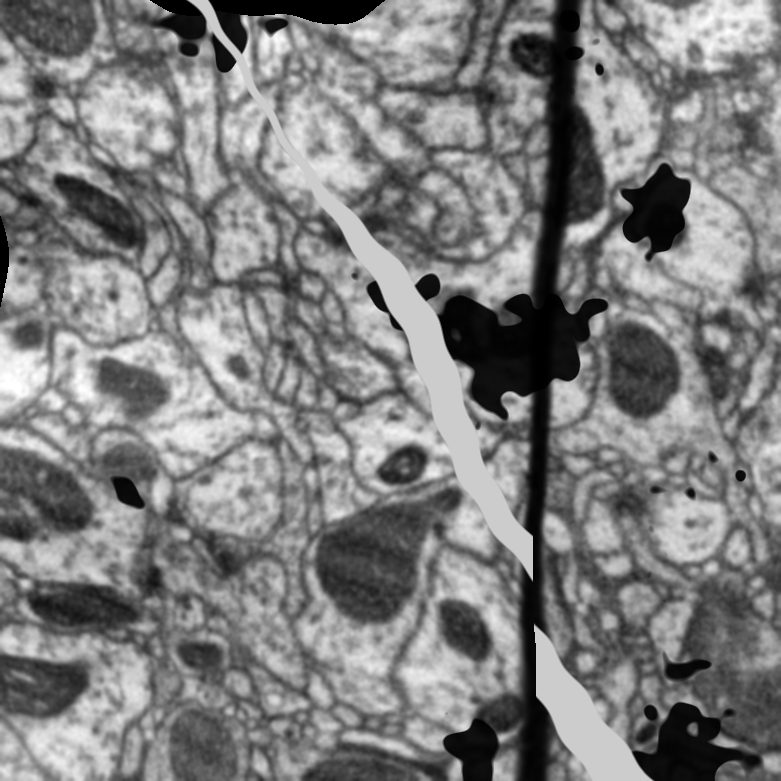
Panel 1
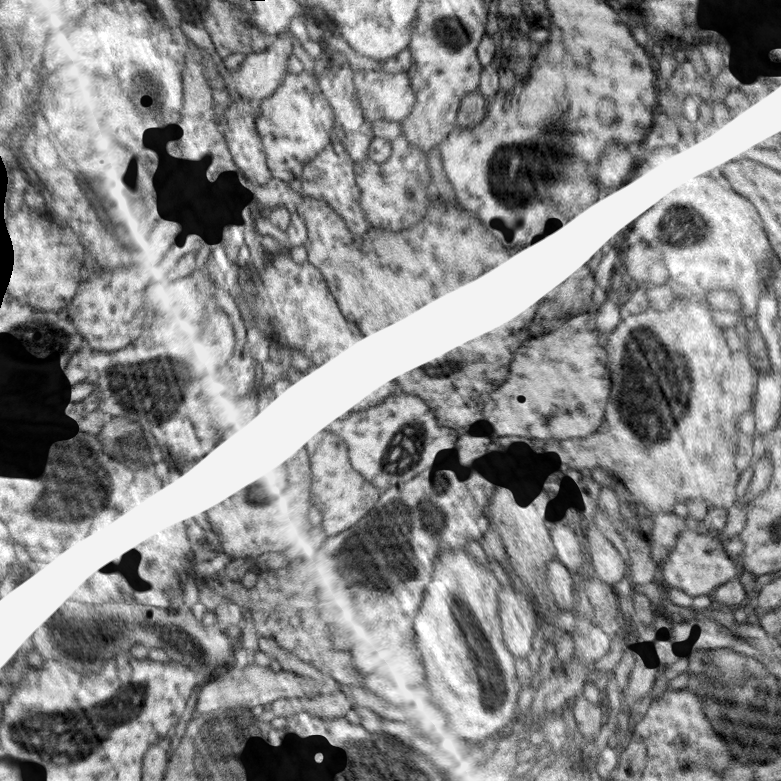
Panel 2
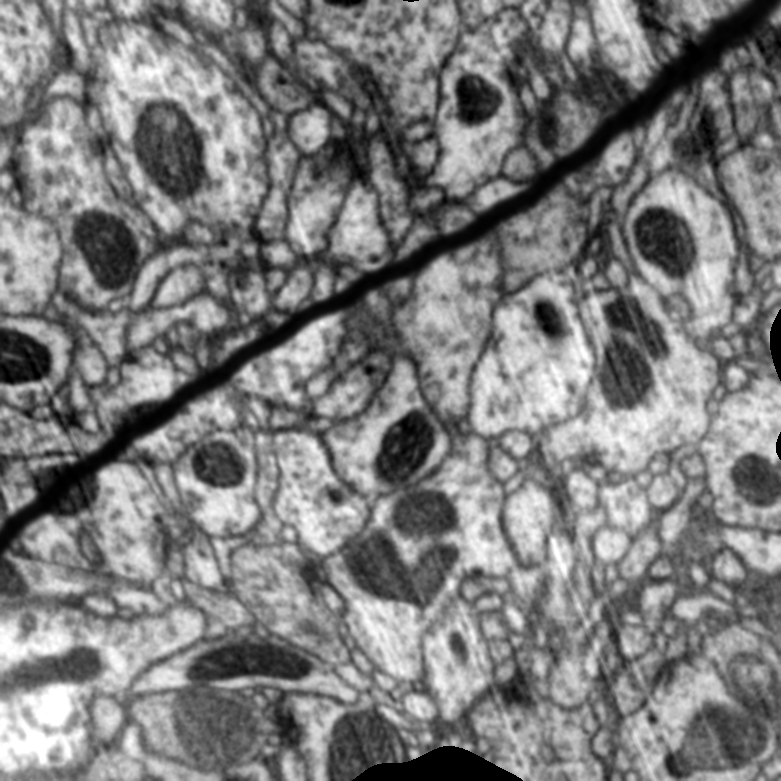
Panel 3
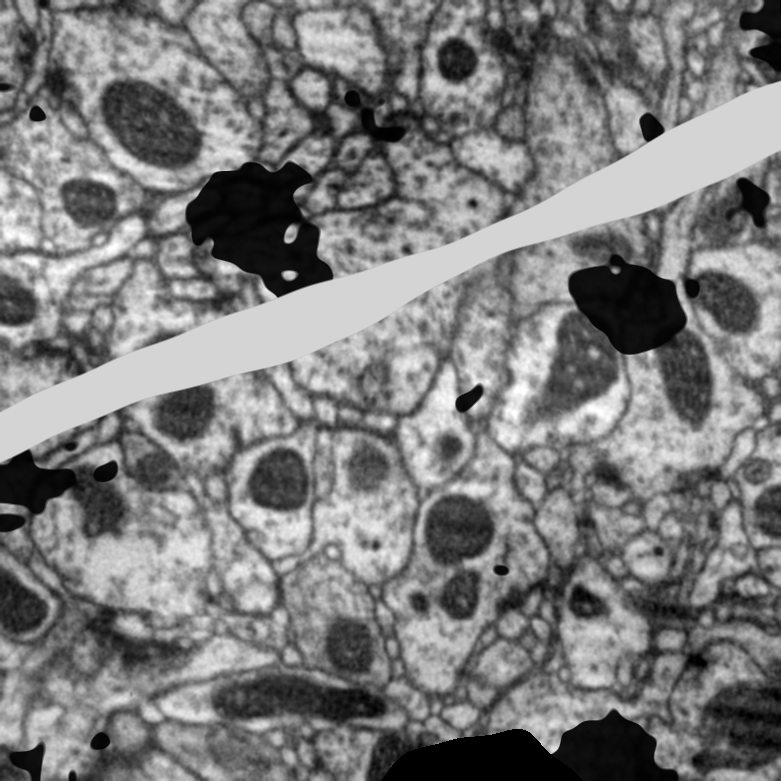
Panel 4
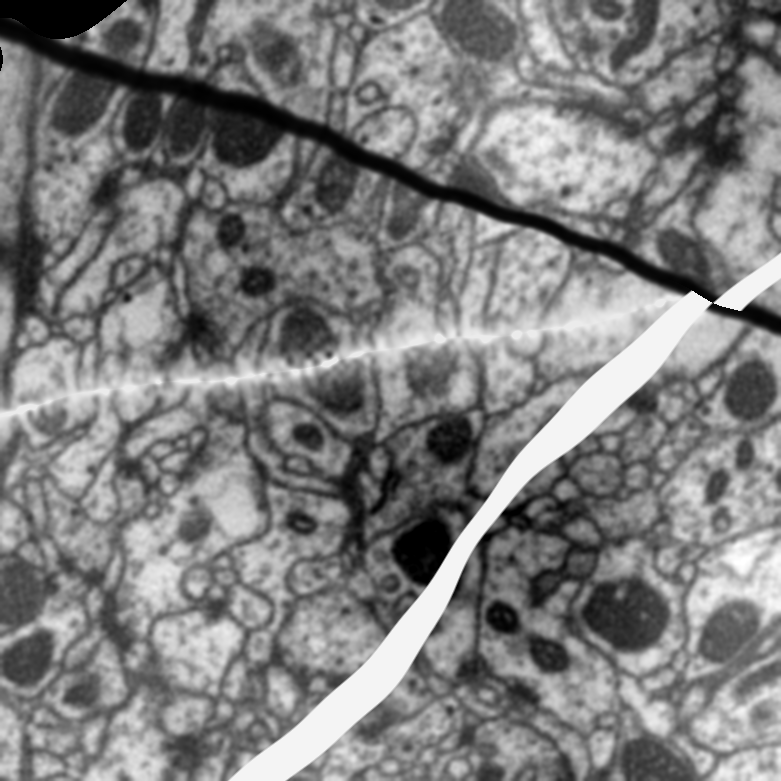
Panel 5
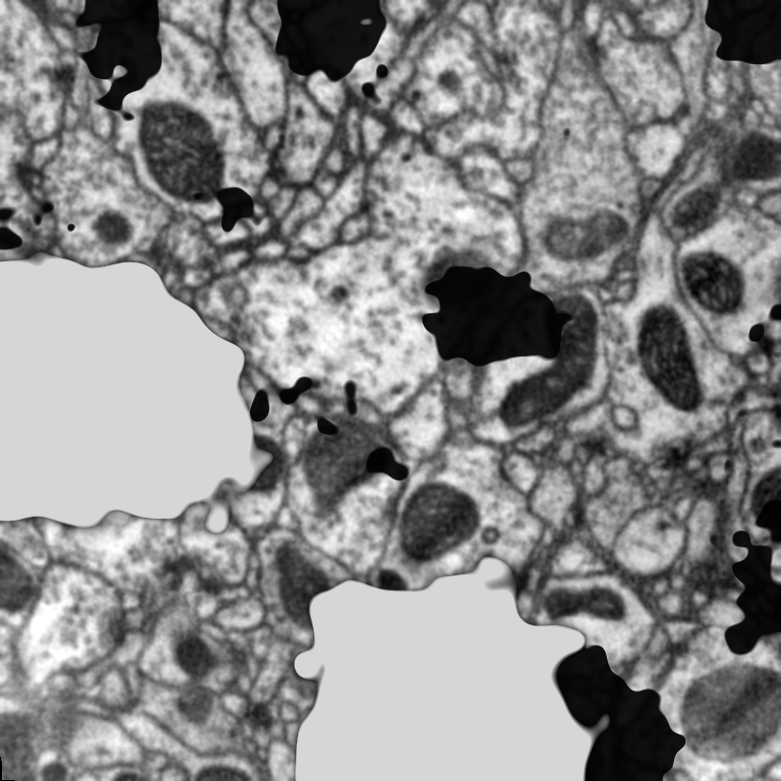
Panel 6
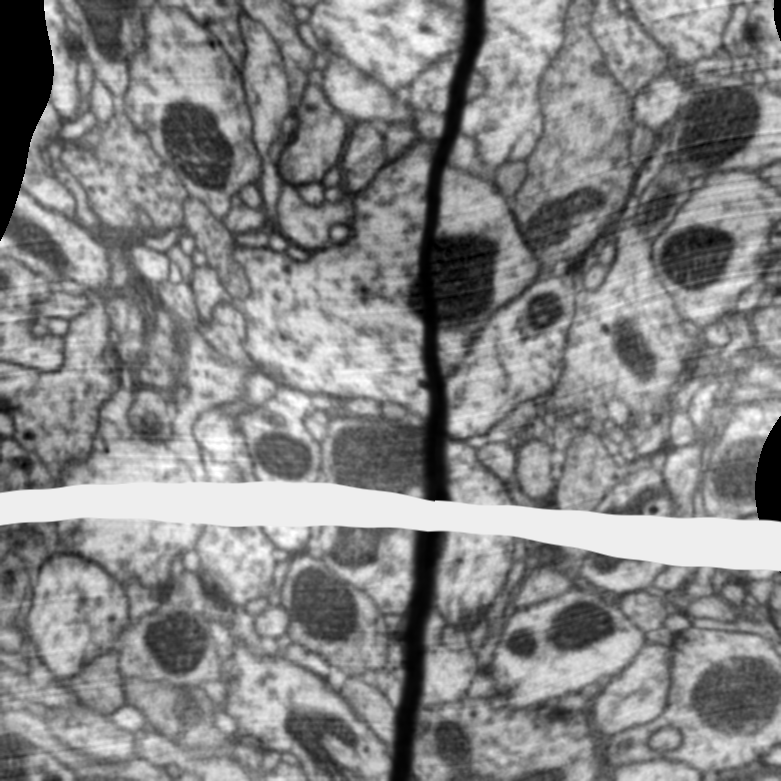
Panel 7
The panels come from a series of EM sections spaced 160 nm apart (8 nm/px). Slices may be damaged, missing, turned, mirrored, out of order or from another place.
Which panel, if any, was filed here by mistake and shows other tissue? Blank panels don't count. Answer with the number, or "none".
5

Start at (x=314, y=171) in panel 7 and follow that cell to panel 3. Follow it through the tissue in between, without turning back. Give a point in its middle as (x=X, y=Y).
(x=283, y=159)

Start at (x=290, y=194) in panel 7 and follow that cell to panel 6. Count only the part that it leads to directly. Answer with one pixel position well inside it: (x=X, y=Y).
(x=322, y=231)

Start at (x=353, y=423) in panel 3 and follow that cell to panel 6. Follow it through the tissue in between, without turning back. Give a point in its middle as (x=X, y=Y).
(x=418, y=432)

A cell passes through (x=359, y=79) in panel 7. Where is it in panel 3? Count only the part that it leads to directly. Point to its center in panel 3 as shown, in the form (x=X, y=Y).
(x=310, y=130)

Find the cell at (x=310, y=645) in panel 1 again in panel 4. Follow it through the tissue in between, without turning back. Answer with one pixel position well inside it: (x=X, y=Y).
(x=477, y=545)

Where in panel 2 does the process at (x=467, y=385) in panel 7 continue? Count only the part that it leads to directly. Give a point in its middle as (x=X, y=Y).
(x=549, y=402)

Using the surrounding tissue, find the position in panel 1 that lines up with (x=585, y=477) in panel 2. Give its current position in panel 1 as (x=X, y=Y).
(x=582, y=463)

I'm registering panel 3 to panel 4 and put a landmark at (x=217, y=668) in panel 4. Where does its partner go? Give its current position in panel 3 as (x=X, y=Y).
(x=179, y=632)

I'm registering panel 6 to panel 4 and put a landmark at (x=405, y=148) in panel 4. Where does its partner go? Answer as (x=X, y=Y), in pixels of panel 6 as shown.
(x=404, y=172)

